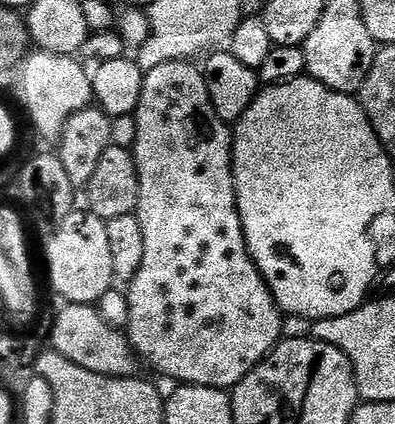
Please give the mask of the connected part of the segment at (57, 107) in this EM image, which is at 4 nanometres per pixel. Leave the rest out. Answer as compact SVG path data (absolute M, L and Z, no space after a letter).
M36 49L28 53L19 66L17 87L23 97L23 106L43 138L58 139L73 112L81 112L92 105L95 93L91 87L88 67L78 57L70 54L50 54L47 50Z

